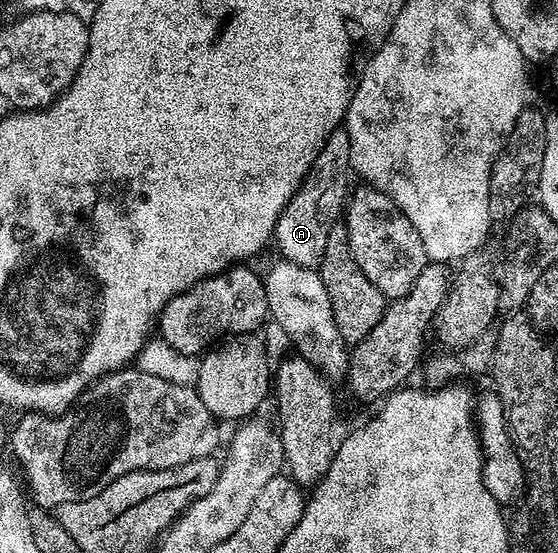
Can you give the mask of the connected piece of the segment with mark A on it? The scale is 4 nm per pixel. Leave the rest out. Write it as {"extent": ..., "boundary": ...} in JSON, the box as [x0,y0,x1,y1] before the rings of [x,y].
{"extent":[273,128,351,267],"boundary":[[[338,128],[327,136],[321,151],[315,156],[303,184],[291,196],[287,208],[279,216],[277,226],[273,230],[275,246],[281,252],[280,257],[287,262],[300,266],[316,267],[323,256],[323,248],[327,248],[327,236],[331,228],[342,217],[350,193],[351,179],[351,140],[343,128]]]}

